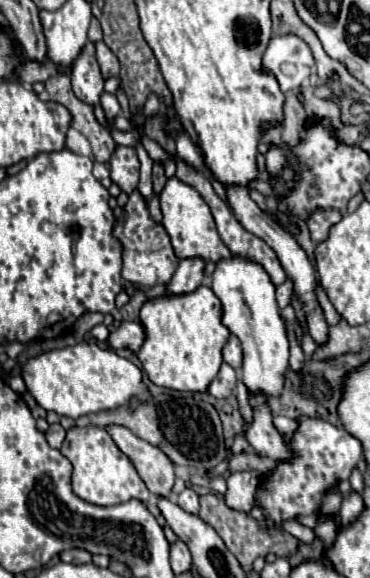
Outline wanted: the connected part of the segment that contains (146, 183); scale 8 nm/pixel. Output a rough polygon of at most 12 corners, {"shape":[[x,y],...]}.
{"shape":[[138,148],[142,162],[138,190],[146,200],[152,196],[152,160],[146,150]]}

